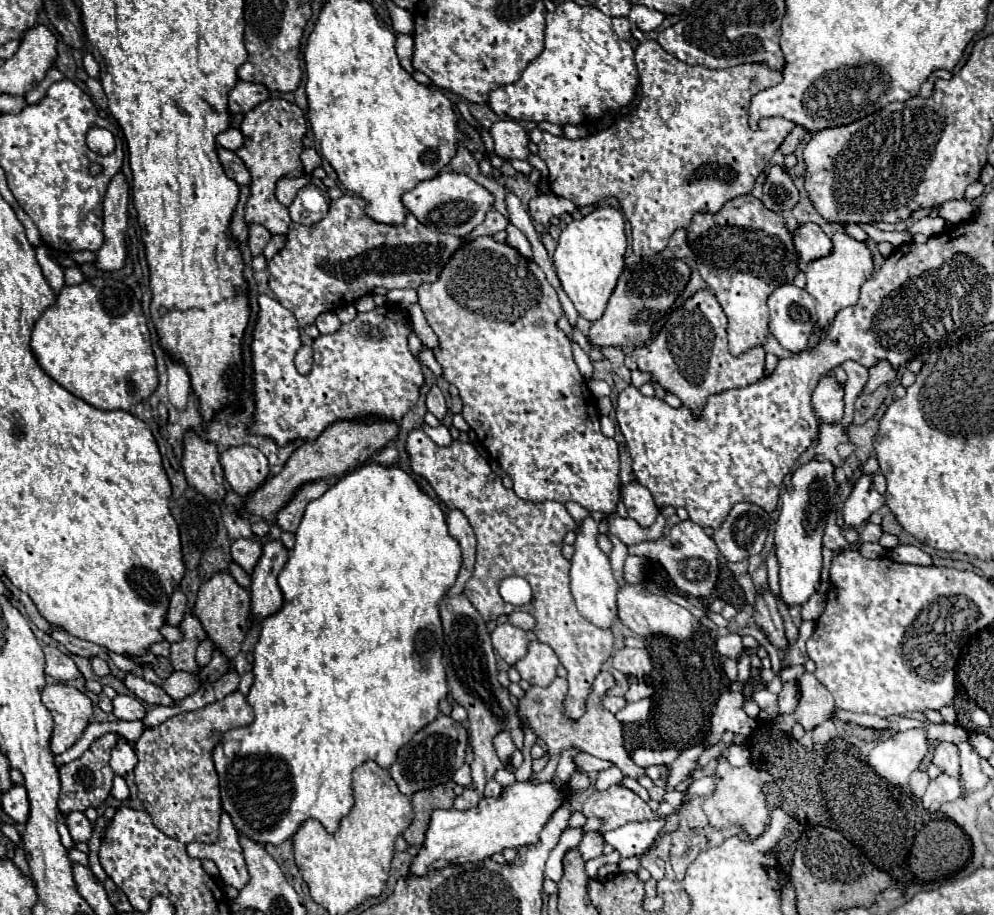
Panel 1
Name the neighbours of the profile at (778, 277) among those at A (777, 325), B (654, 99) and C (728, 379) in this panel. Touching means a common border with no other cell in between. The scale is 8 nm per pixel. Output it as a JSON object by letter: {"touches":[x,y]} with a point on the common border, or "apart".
{"A":{"touches":[767,305]},"B":{"touches":[718,209]},"C":{"touches":[726,325]}}

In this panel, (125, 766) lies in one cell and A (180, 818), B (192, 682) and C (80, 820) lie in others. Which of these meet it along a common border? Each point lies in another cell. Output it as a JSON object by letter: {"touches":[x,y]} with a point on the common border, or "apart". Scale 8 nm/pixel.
{"A":{"touches":[136,757]},"B":"apart","C":"apart"}

